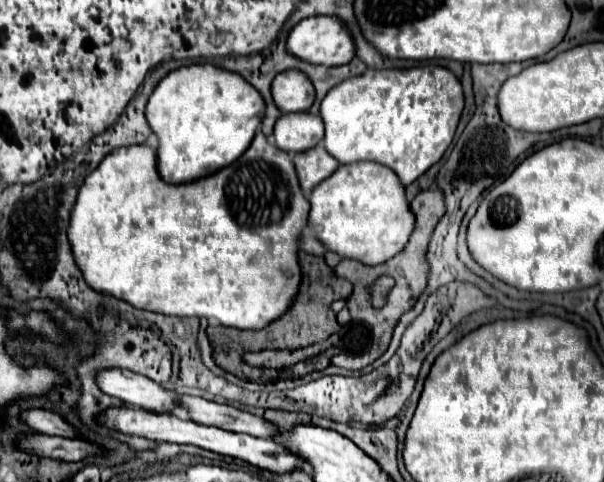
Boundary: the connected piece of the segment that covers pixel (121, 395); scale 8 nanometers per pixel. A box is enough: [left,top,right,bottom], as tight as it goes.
[95,369,175,413]

